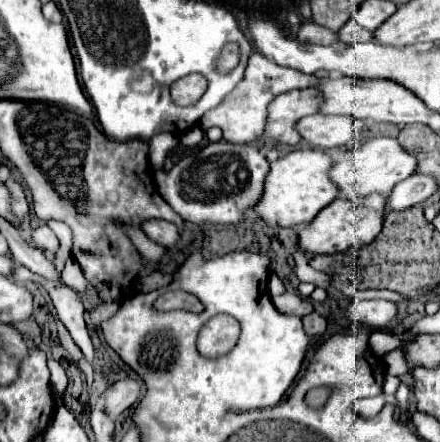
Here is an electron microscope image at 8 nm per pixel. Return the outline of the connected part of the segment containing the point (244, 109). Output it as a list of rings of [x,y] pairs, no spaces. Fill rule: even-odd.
[[[253,52],[249,58],[249,66],[245,70],[245,78],[237,84],[237,88],[225,96],[225,100],[215,106],[211,112],[205,112],[199,118],[199,126],[203,130],[211,128],[211,126],[219,126],[223,130],[223,140],[227,142],[235,142],[235,144],[263,144],[267,142],[263,138],[263,124],[267,120],[267,104],[271,104],[271,100],[283,92],[295,90],[295,88],[315,88],[319,84],[319,80],[315,76],[307,76],[299,70],[293,68],[283,68],[283,66],[275,66],[275,62],[267,60],[263,54]]]

